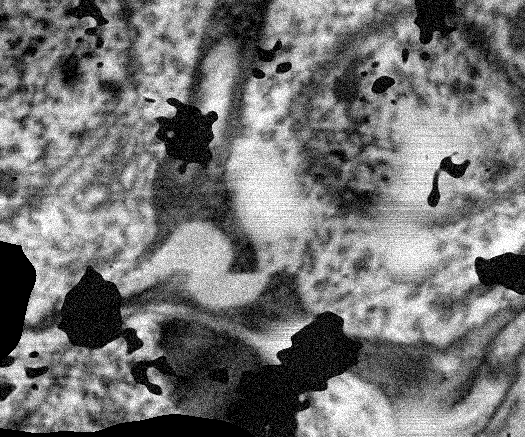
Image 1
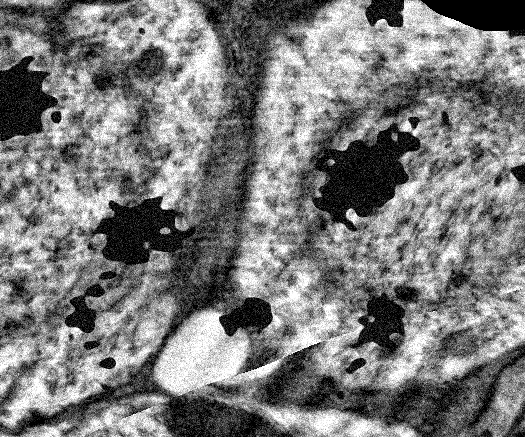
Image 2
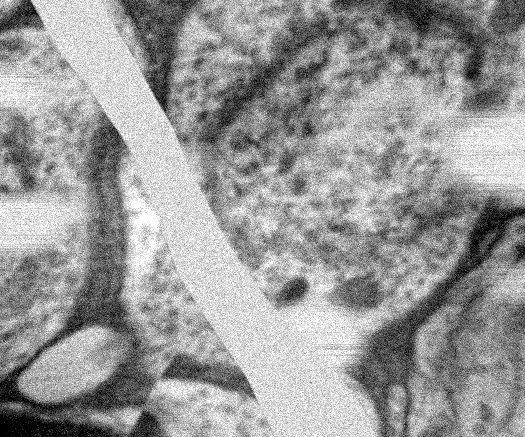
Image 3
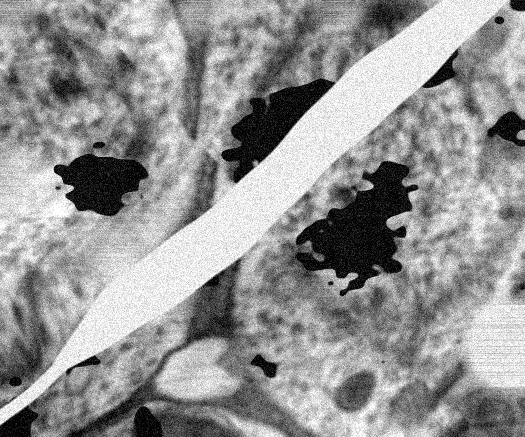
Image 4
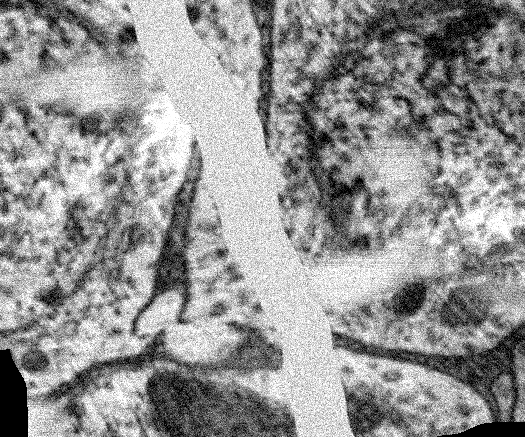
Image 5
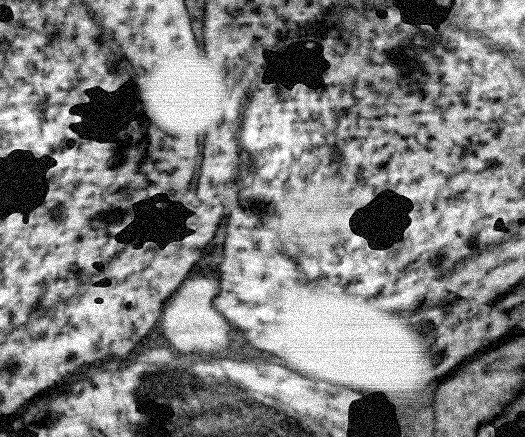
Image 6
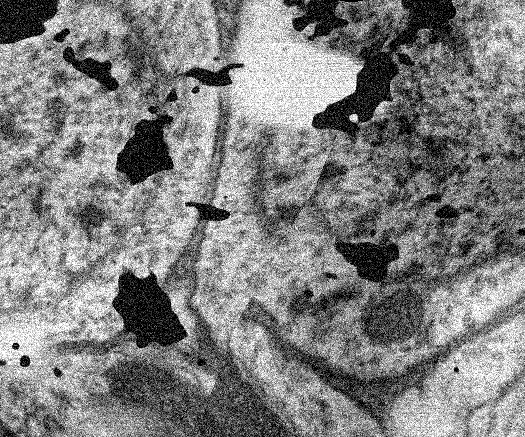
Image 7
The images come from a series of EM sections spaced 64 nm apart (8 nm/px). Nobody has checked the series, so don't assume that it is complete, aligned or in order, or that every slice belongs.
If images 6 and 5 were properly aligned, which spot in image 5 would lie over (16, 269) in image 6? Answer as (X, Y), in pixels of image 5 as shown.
(0, 295)

